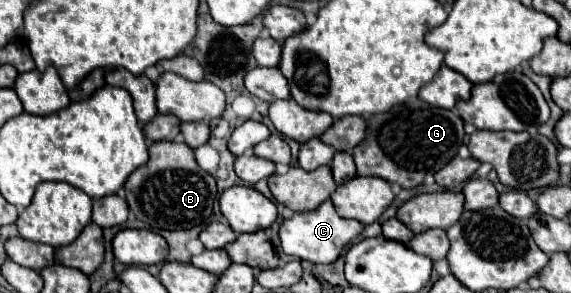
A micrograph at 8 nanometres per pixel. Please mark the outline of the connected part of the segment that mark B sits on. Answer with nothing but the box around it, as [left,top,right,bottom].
[124,142,218,230]

